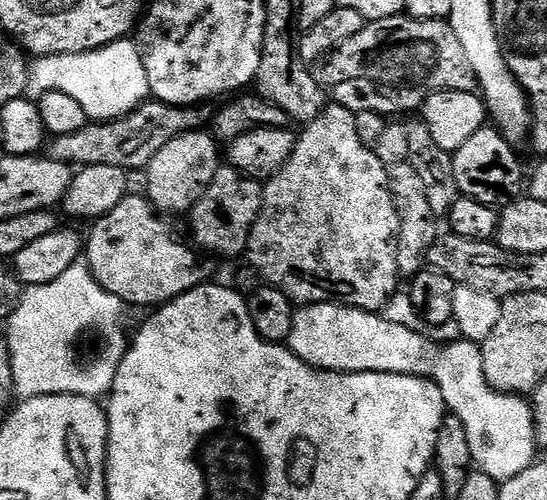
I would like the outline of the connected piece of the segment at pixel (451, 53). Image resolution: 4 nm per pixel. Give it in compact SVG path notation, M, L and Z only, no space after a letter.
M397 16L377 22L368 22L362 28L362 32L358 32L358 36L350 36L346 44L332 51L320 68L318 81L325 91L330 92L331 101L353 112L373 110L385 116L400 116L403 110L419 111L424 101L431 94L437 94L439 90L470 94L477 89L474 68L470 68L470 59L458 41L458 36L454 36L451 21L443 18L422 20L421 18Z

